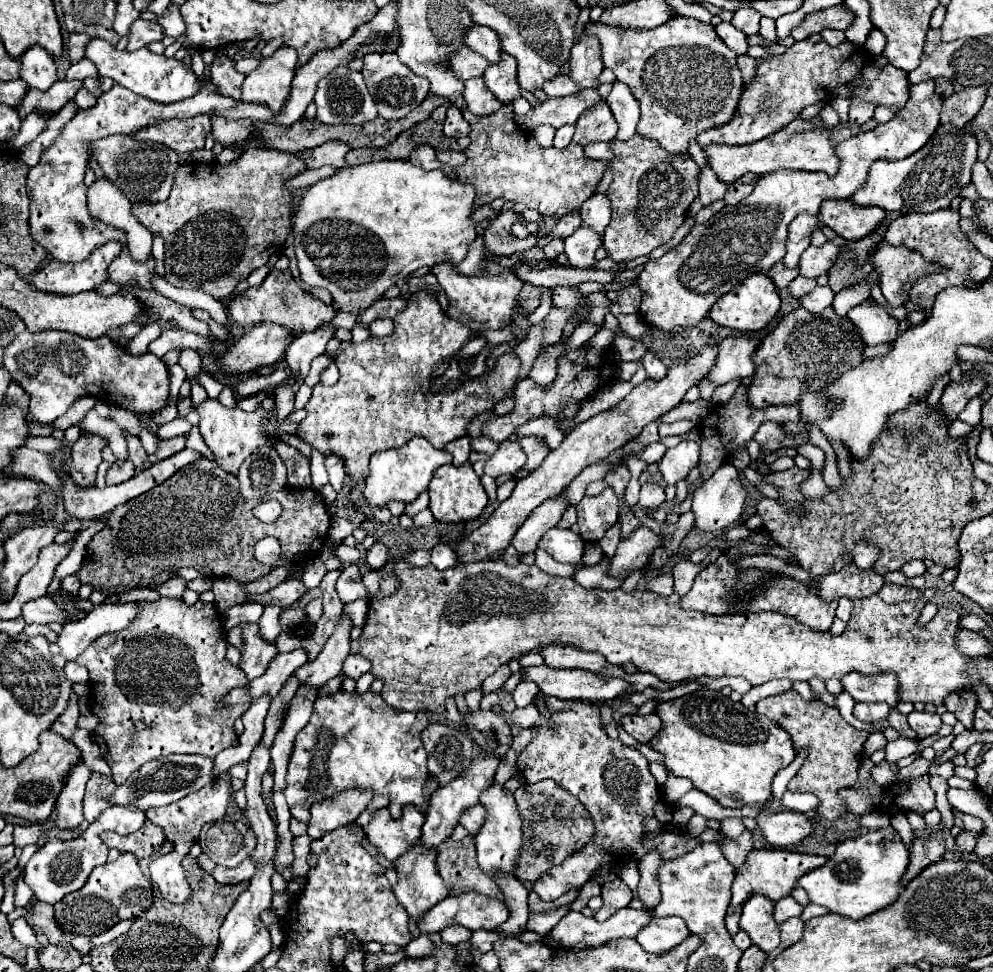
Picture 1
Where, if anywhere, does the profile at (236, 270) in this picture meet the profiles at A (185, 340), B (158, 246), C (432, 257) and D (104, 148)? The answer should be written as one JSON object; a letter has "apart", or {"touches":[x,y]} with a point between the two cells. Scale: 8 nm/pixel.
{"A":"apart","B":{"touches":[164,252]},"C":{"touches":[291,219]},"D":{"touches":[168,194]}}

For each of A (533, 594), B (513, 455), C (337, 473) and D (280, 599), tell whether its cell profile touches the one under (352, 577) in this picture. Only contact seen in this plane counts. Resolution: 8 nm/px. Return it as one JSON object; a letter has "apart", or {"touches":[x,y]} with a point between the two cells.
{"A":{"touches":[364,587]},"B":"apart","C":"apart","D":"apart"}

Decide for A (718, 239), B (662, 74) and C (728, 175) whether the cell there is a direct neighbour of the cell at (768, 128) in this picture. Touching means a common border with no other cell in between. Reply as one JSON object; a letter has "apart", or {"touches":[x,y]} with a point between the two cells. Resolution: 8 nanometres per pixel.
{"A":{"touches":[906,100]},"B":{"touches":[725,123]},"C":{"touches":[753,141]}}

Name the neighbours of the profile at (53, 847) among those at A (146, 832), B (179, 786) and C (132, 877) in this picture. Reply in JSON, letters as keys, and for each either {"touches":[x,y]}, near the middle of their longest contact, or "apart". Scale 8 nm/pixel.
{"A":{"touches":[103,840]},"B":{"touches":[130,806]},"C":{"touches":[83,885]}}

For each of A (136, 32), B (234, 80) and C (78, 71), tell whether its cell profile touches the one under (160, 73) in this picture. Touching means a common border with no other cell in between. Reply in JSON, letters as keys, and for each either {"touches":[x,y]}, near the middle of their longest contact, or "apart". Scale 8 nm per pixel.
{"A":{"touches":[136,49]},"B":{"touches":[212,84]},"C":{"touches":[93,64]}}

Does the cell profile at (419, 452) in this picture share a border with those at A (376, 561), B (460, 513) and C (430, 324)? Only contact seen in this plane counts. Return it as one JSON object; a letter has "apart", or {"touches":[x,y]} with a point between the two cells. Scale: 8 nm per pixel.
{"A":"apart","B":{"touches":[435,471]},"C":{"touches":[399,447]}}

